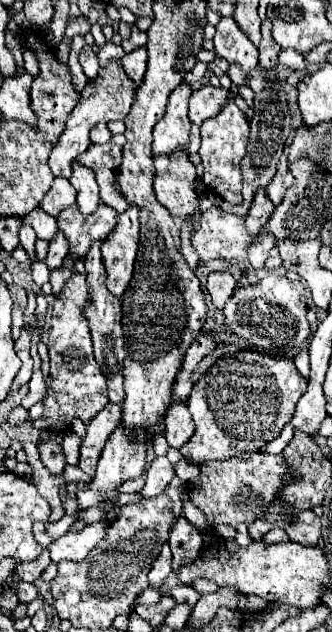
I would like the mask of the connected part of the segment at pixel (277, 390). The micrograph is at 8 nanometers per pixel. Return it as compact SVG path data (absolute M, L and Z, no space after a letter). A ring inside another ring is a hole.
M249 350L233 358L221 358L199 378L187 400L197 428L181 448L183 458L191 464L203 464L207 460L227 460L243 452L261 450L293 418L295 406L305 390L307 380L287 358L271 358Z

